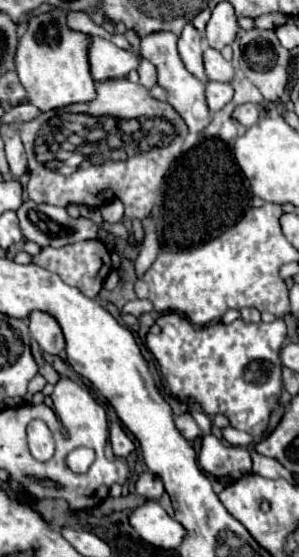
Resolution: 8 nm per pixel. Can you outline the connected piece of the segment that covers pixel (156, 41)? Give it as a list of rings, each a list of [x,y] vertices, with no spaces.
[[[156,31],[156,33],[150,33],[146,37],[140,39],[140,53],[144,59],[148,59],[154,67],[156,67],[156,73],[158,73],[158,85],[166,89],[168,93],[168,103],[174,107],[174,111],[184,119],[184,123],[188,125],[188,129],[192,133],[198,133],[202,129],[208,127],[208,123],[212,121],[212,115],[210,115],[210,109],[206,105],[206,97],[204,97],[204,89],[206,89],[206,83],[202,83],[200,79],[196,79],[182,63],[180,55],[178,55],[178,49],[176,49],[176,41],[178,37],[170,31]]]

